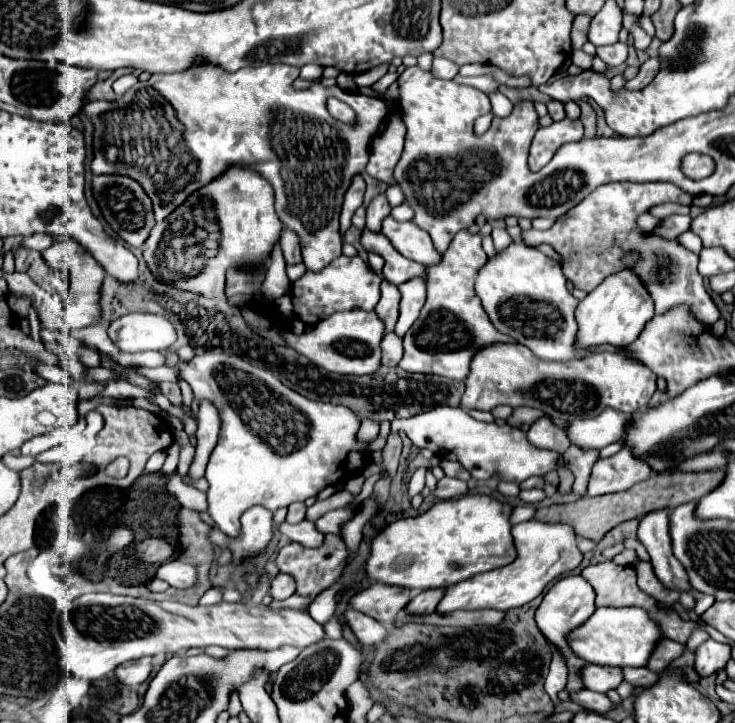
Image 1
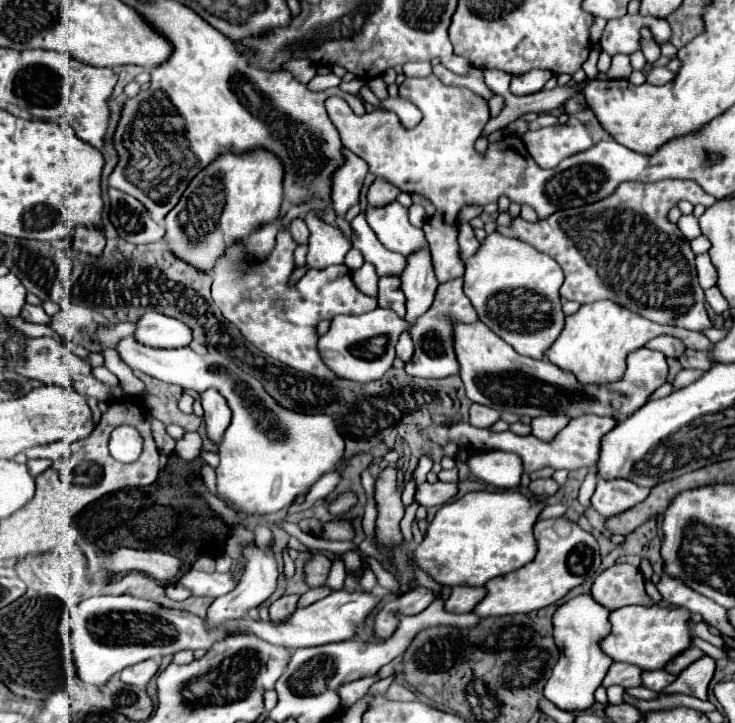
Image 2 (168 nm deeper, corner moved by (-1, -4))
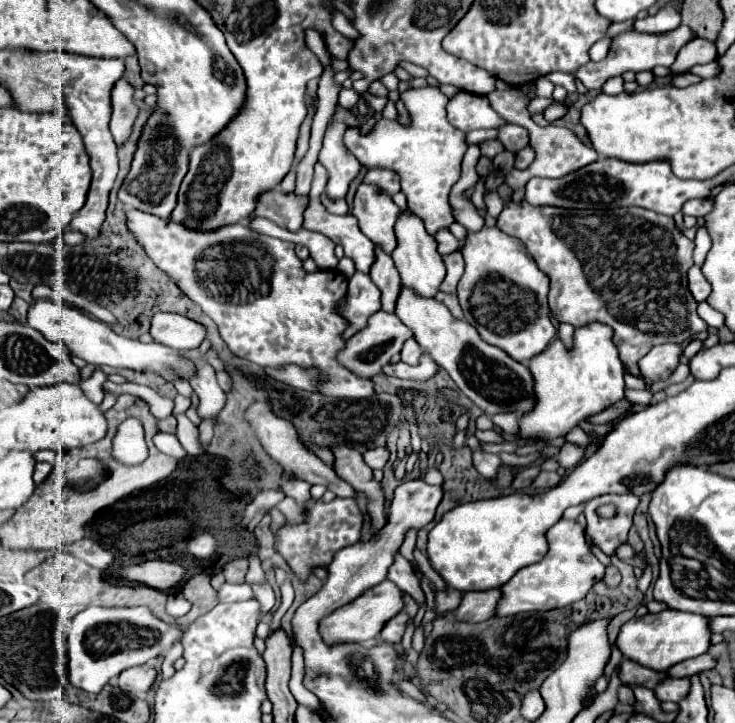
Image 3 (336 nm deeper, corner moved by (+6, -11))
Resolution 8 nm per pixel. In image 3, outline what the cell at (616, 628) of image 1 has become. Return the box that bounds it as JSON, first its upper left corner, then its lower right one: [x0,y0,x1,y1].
[617,610,711,672]

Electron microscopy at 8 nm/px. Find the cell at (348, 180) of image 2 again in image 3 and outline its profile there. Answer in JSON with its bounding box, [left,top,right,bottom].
[319,122,361,198]

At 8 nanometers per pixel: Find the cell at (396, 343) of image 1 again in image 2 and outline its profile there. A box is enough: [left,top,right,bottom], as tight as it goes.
[396,331,414,363]

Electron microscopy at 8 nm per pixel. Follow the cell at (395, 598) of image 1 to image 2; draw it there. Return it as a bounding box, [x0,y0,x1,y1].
[396,585,432,615]

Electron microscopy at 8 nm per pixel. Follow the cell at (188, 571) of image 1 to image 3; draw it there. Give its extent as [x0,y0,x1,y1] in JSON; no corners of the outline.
[217,584,255,602]

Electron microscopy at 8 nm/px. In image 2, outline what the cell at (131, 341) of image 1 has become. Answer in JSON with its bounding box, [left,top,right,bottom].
[134,311,192,349]

